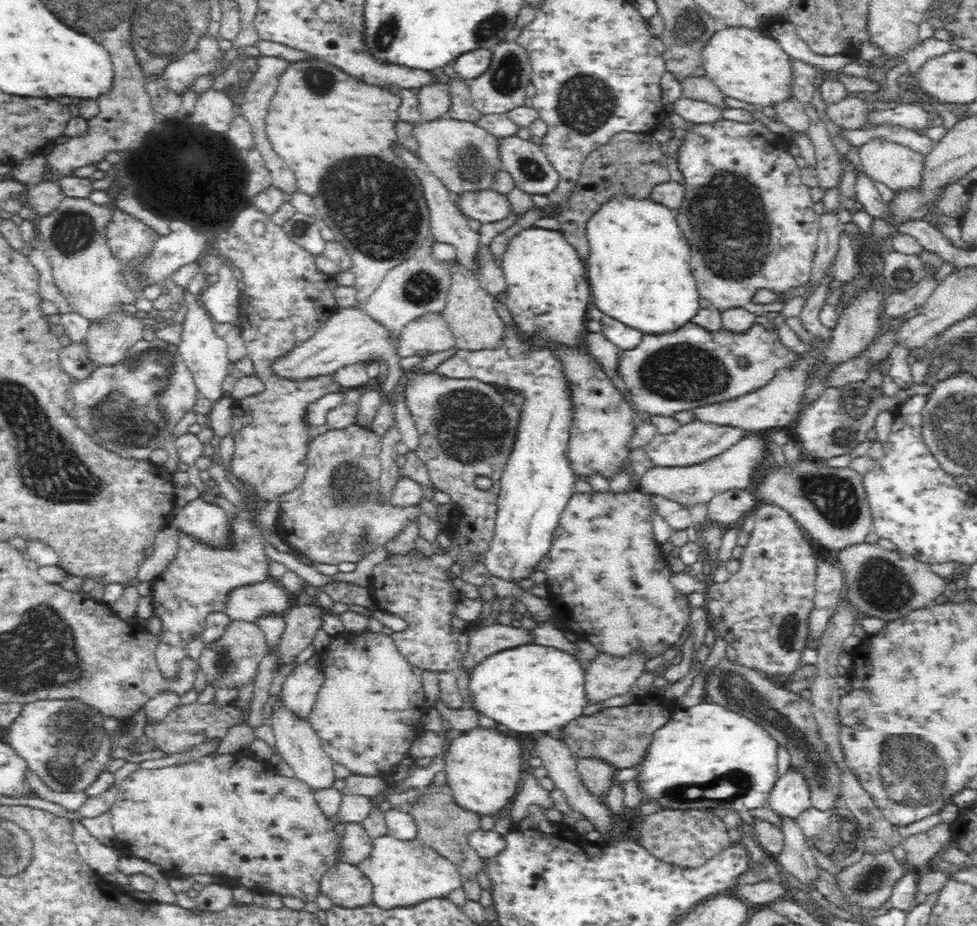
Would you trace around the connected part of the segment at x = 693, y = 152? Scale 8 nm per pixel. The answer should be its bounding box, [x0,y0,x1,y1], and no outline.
[676,119,820,316]

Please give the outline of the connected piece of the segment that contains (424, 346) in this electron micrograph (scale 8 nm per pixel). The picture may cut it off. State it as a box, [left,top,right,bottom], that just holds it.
[396,312,456,358]

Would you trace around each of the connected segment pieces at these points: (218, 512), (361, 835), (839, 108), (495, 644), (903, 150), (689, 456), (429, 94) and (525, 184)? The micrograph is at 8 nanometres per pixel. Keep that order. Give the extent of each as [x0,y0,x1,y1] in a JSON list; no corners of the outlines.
[[171,498,228,544],[340,822,373,865],[824,98,876,130],[461,624,534,674],[858,137,924,192],[645,420,744,467],[417,80,450,121],[497,136,559,194]]

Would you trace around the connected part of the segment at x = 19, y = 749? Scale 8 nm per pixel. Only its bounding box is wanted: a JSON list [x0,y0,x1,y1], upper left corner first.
[7,699,117,793]

